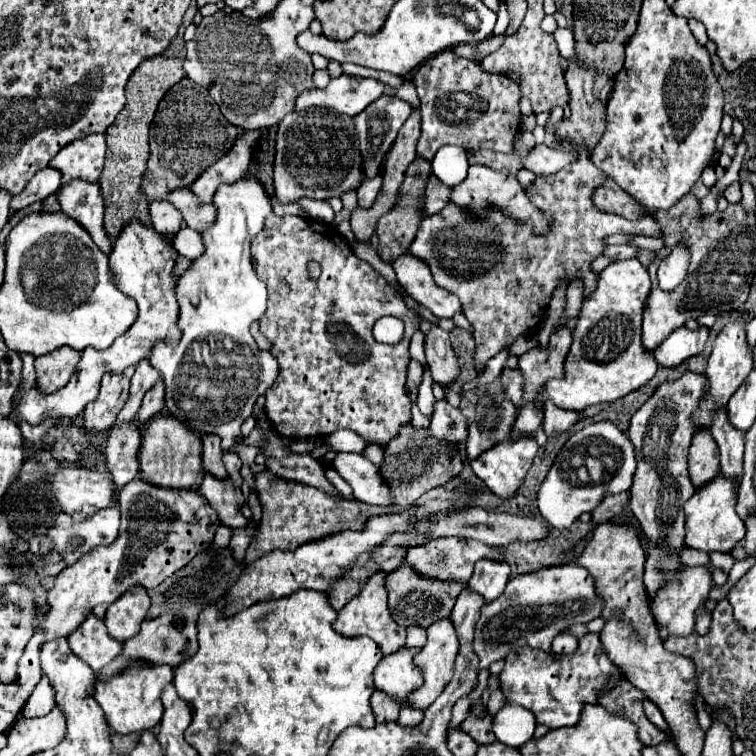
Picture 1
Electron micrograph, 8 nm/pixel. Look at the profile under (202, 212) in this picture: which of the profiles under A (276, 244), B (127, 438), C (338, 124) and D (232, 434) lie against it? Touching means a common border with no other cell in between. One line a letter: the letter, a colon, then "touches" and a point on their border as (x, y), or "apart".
A: apart
B: apart
C: apart
D: touches (214, 219)

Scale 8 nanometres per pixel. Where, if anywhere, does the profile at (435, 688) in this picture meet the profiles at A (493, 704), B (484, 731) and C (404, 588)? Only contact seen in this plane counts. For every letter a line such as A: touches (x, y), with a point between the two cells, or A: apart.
A: apart
B: apart
C: touches (436, 621)

